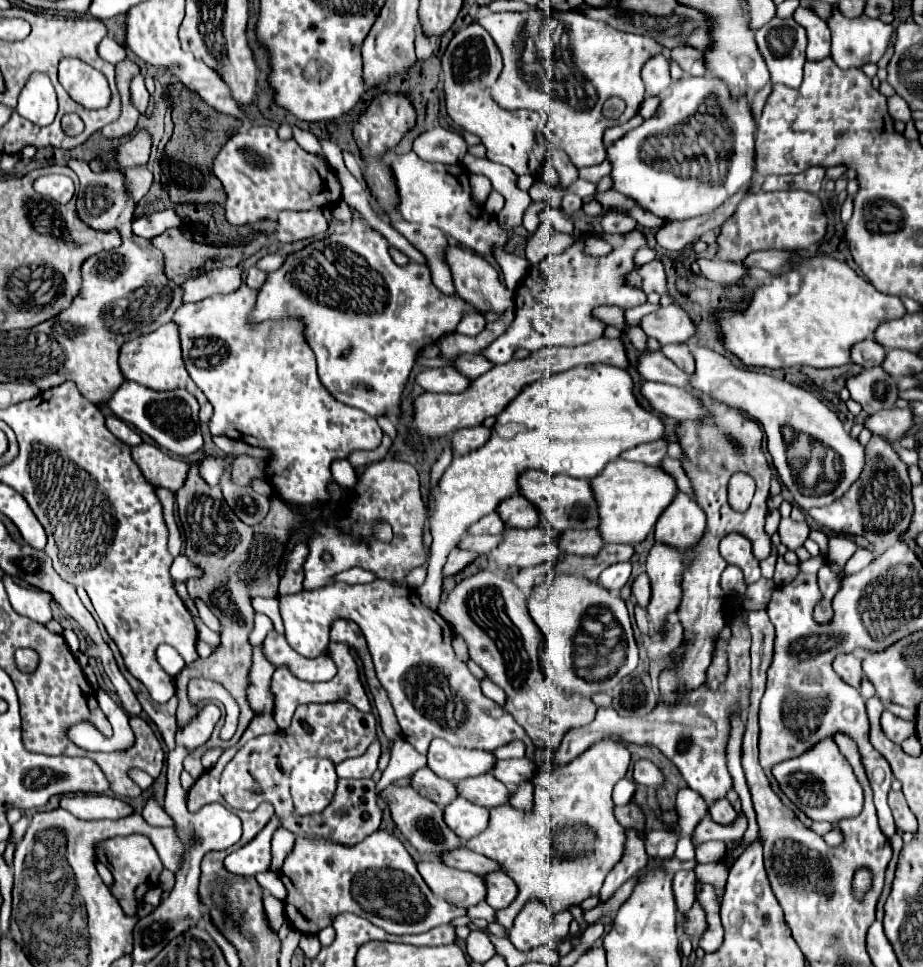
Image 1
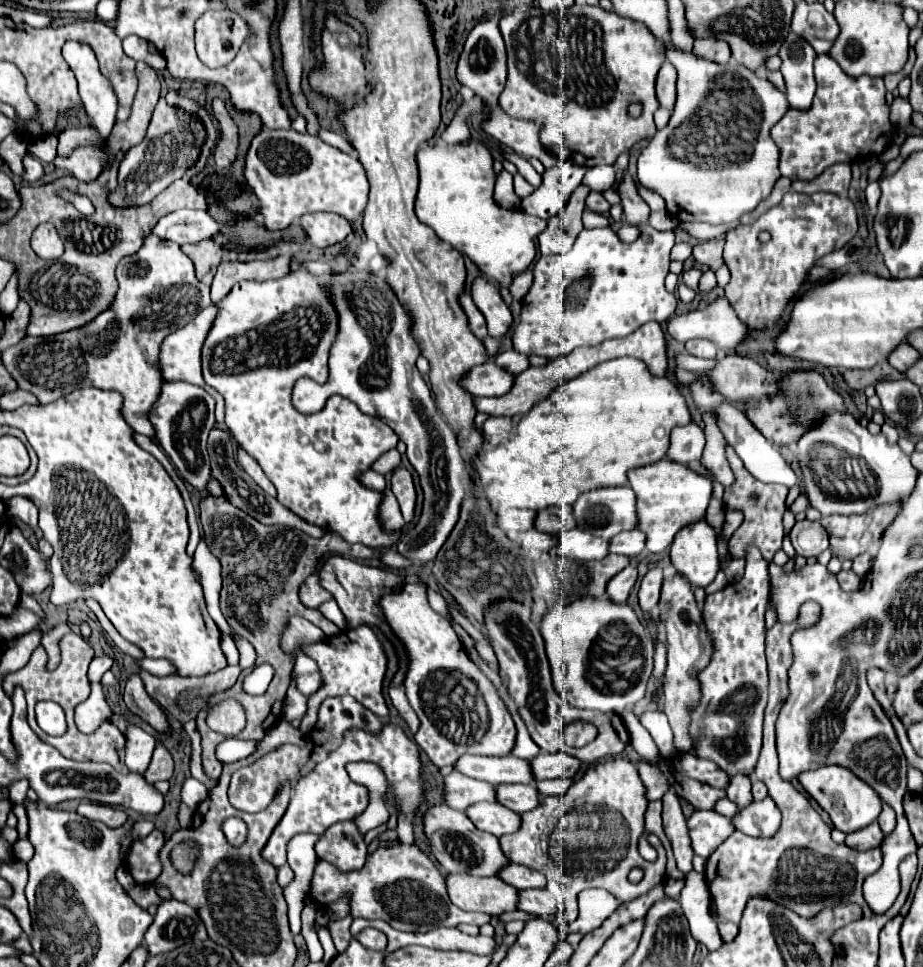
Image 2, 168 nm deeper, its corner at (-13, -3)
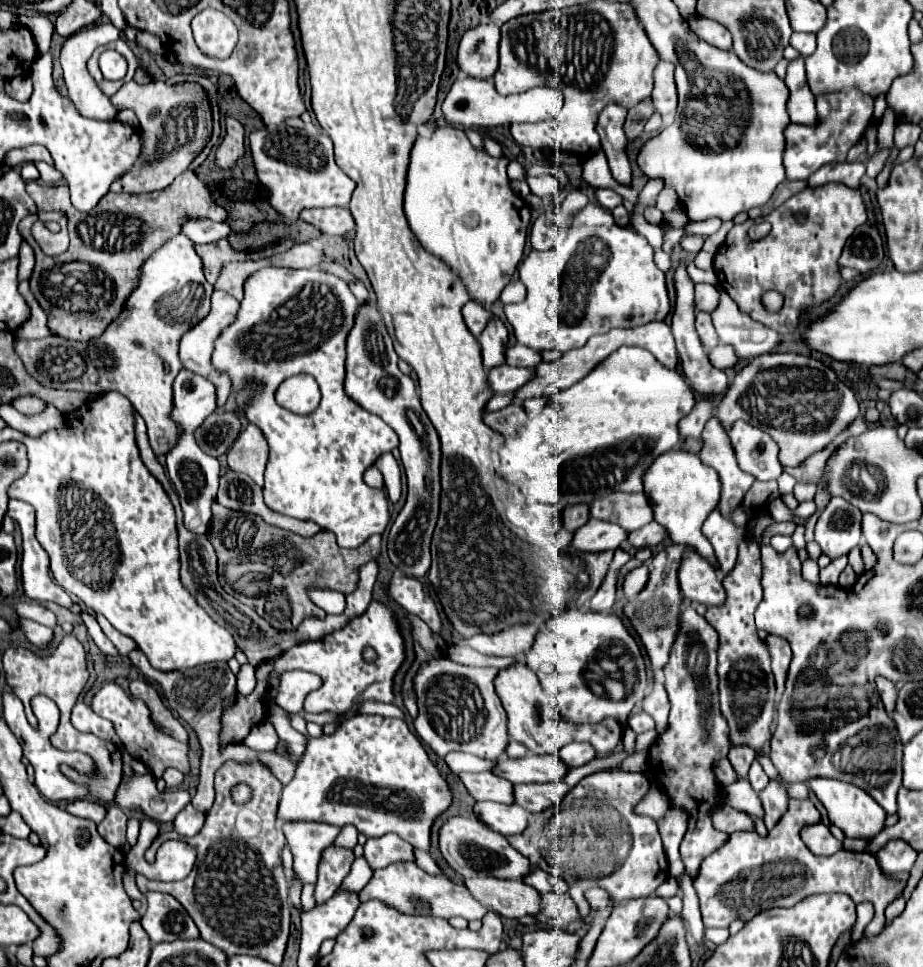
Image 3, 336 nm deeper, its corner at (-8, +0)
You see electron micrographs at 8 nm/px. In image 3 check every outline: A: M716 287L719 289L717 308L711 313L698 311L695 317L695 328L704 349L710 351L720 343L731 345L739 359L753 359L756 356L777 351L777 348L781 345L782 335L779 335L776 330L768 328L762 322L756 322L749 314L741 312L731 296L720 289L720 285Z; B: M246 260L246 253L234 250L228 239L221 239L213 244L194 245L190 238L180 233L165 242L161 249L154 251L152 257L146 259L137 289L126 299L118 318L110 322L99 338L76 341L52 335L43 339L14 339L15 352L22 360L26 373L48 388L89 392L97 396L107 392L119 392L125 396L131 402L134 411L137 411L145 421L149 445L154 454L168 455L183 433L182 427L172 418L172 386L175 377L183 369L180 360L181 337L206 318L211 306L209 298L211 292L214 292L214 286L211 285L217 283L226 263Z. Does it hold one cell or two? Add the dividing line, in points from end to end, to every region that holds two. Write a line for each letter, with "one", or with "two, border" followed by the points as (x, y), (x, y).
A: two, border (710, 313), (709, 317), (720, 342)
B: two, border (194, 245), (194, 250), (202, 262), (204, 277), (211, 284)

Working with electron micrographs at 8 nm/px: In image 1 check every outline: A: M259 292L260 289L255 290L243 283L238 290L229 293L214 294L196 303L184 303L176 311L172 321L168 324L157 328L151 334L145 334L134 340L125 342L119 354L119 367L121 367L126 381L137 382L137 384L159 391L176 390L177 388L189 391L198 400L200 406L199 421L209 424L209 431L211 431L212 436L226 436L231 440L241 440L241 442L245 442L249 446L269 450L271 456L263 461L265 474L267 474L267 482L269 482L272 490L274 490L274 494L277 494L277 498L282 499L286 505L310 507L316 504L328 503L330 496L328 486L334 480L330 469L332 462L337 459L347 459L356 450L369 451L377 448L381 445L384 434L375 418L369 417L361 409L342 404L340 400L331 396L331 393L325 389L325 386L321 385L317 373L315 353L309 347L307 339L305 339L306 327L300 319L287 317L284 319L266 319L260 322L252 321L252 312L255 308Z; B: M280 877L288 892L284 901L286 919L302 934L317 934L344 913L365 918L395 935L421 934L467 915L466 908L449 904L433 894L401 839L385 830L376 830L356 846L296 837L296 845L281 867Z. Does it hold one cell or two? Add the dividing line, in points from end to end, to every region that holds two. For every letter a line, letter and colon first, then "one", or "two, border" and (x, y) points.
A: two, border (172, 321), (178, 327), (179, 345), (184, 368), (212, 407), (208, 422)
B: one

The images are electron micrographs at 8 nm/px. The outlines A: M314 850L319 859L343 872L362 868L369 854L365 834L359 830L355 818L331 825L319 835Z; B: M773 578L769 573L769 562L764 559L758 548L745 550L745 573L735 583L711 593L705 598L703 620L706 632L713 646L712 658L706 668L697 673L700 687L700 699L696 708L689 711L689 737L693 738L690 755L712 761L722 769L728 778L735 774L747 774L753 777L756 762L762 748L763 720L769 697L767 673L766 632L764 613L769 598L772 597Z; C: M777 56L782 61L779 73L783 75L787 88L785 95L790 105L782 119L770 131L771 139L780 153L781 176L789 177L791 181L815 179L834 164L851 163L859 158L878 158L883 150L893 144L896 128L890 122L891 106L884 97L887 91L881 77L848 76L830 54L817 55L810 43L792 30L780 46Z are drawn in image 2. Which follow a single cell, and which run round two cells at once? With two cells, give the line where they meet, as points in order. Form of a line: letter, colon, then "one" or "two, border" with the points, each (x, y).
A: one
B: one
C: two, border (817, 55), (813, 62), (816, 88), (811, 104), (805, 109), (790, 107)

